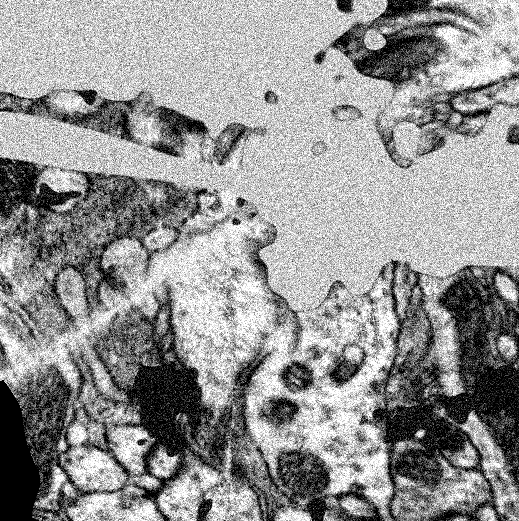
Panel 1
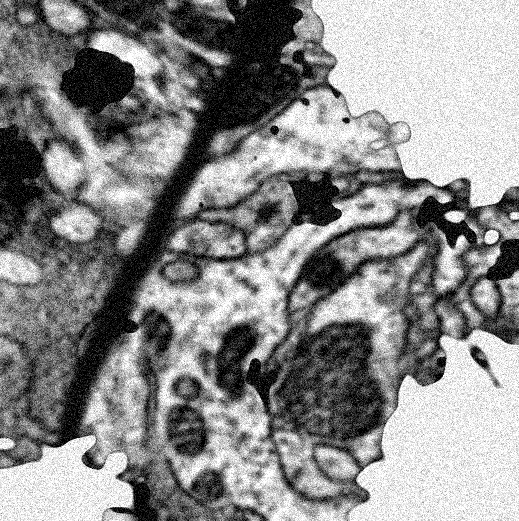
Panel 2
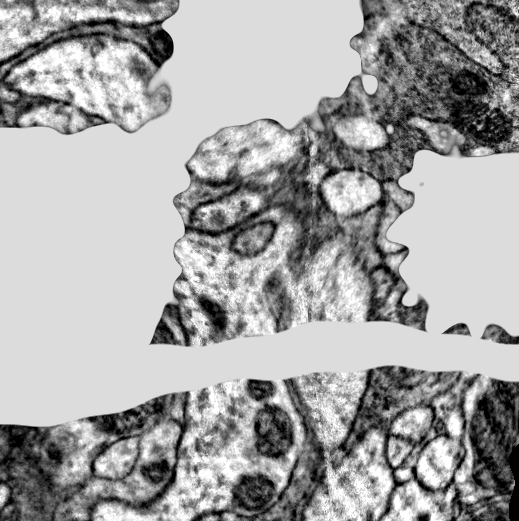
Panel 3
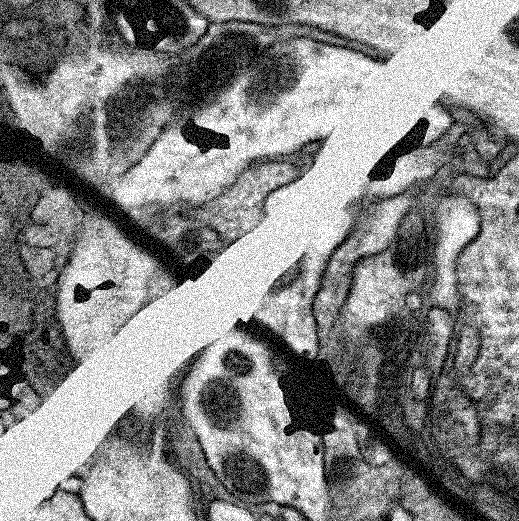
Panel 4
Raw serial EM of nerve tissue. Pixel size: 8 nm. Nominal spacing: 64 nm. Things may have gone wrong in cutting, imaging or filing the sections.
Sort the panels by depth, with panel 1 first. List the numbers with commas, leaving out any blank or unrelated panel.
1, 4, 3, 2

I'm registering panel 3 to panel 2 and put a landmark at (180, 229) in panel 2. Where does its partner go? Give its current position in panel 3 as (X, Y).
(262, 183)

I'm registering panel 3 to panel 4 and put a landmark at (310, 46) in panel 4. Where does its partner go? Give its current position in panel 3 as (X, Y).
(99, 38)

